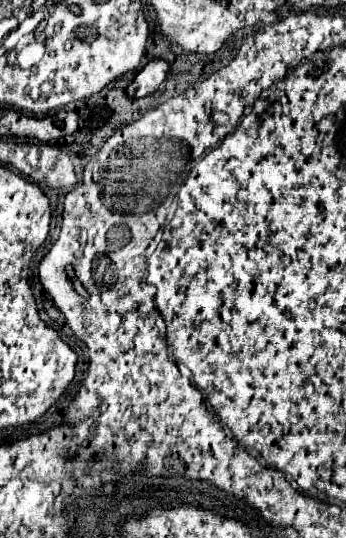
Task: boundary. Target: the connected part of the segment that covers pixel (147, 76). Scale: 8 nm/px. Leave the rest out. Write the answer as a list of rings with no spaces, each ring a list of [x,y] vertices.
[[[153,59],[153,61],[149,61],[149,63],[135,75],[135,79],[129,83],[129,87],[125,89],[127,97],[131,97],[131,99],[141,99],[141,97],[147,97],[147,95],[155,93],[155,91],[159,89],[159,85],[163,83],[167,71],[169,71],[167,61],[163,61],[163,59]]]

